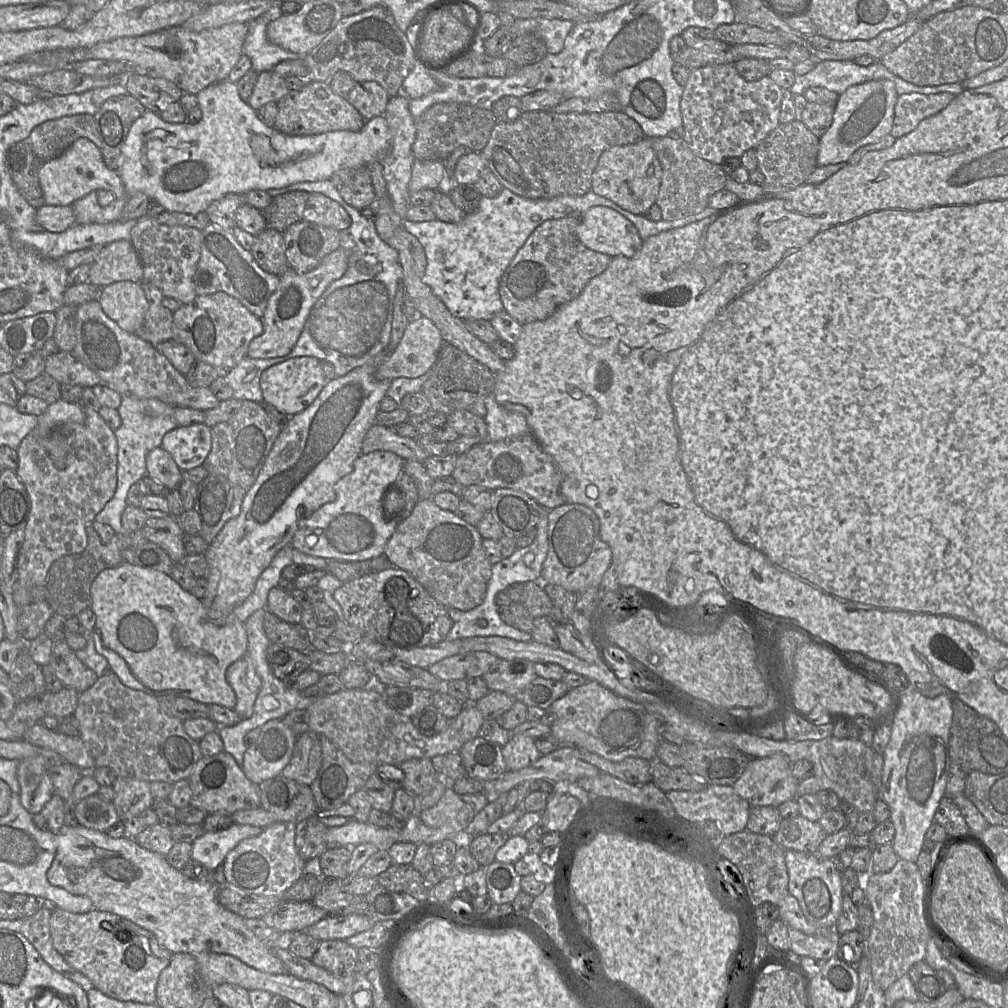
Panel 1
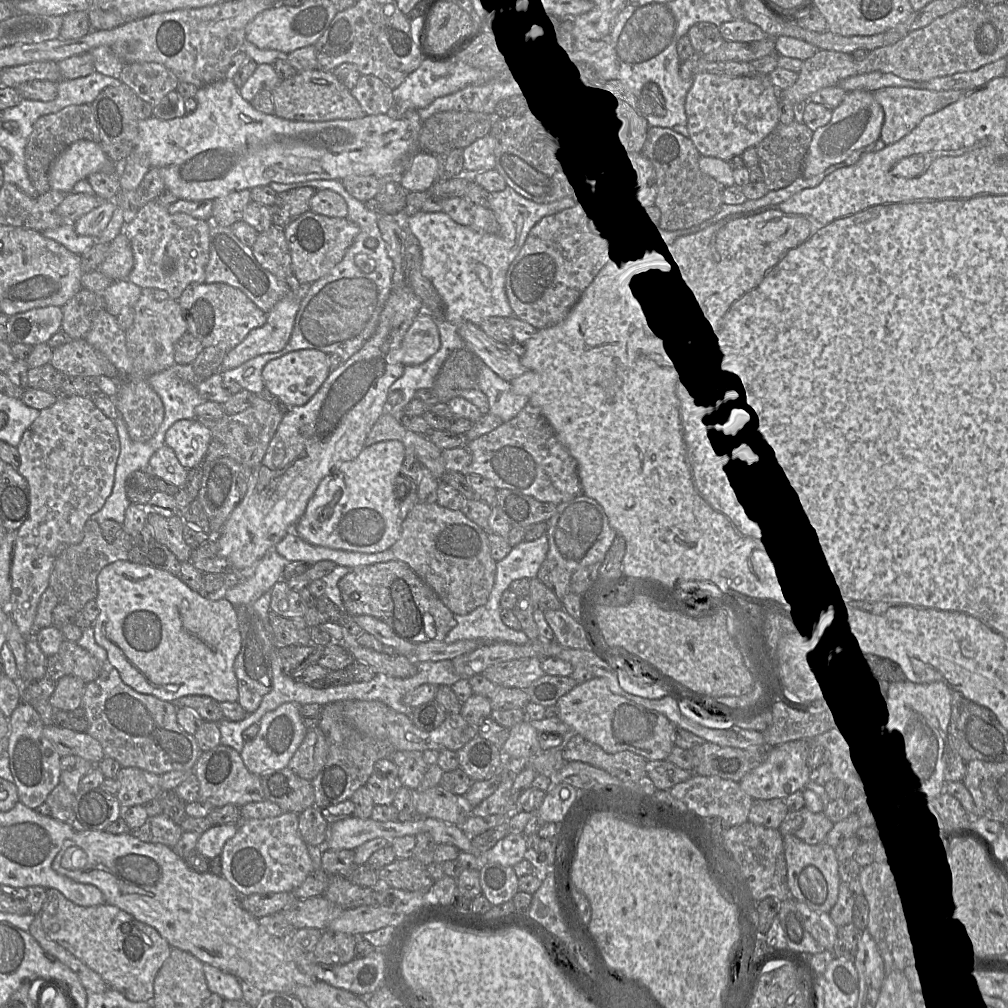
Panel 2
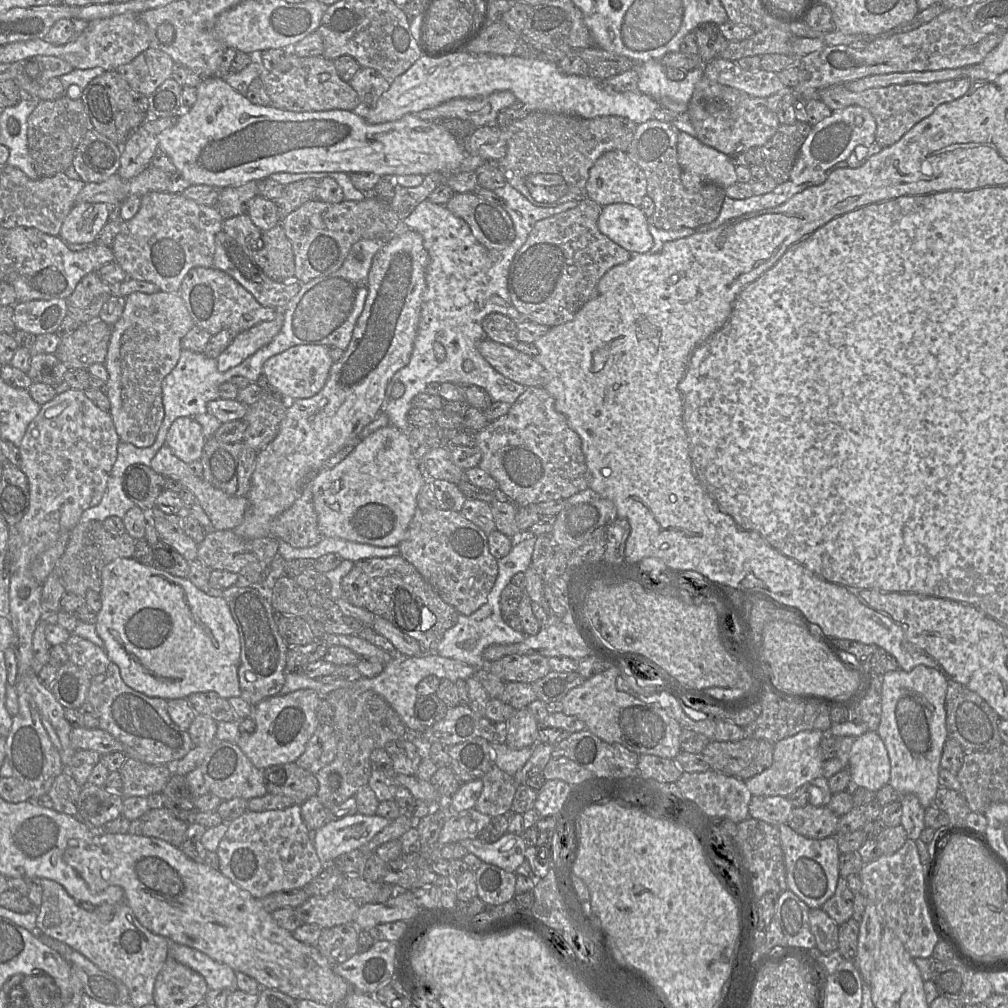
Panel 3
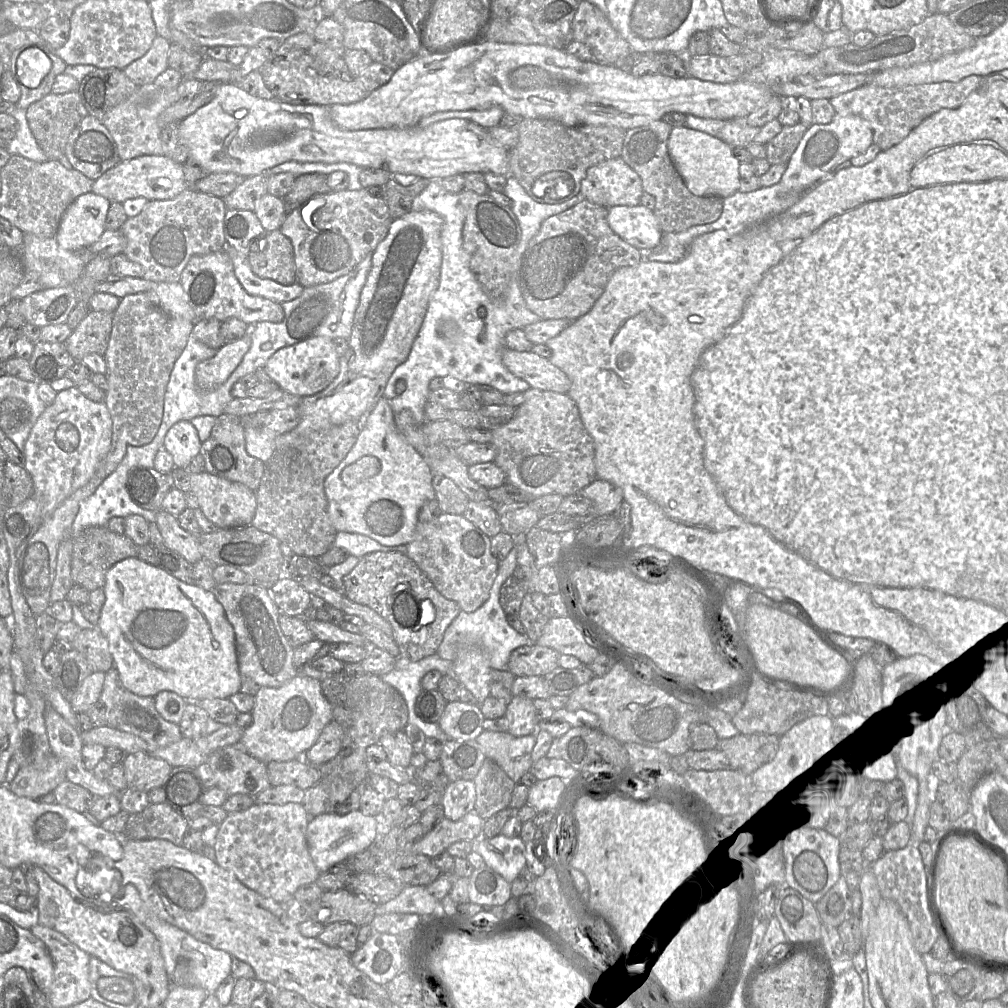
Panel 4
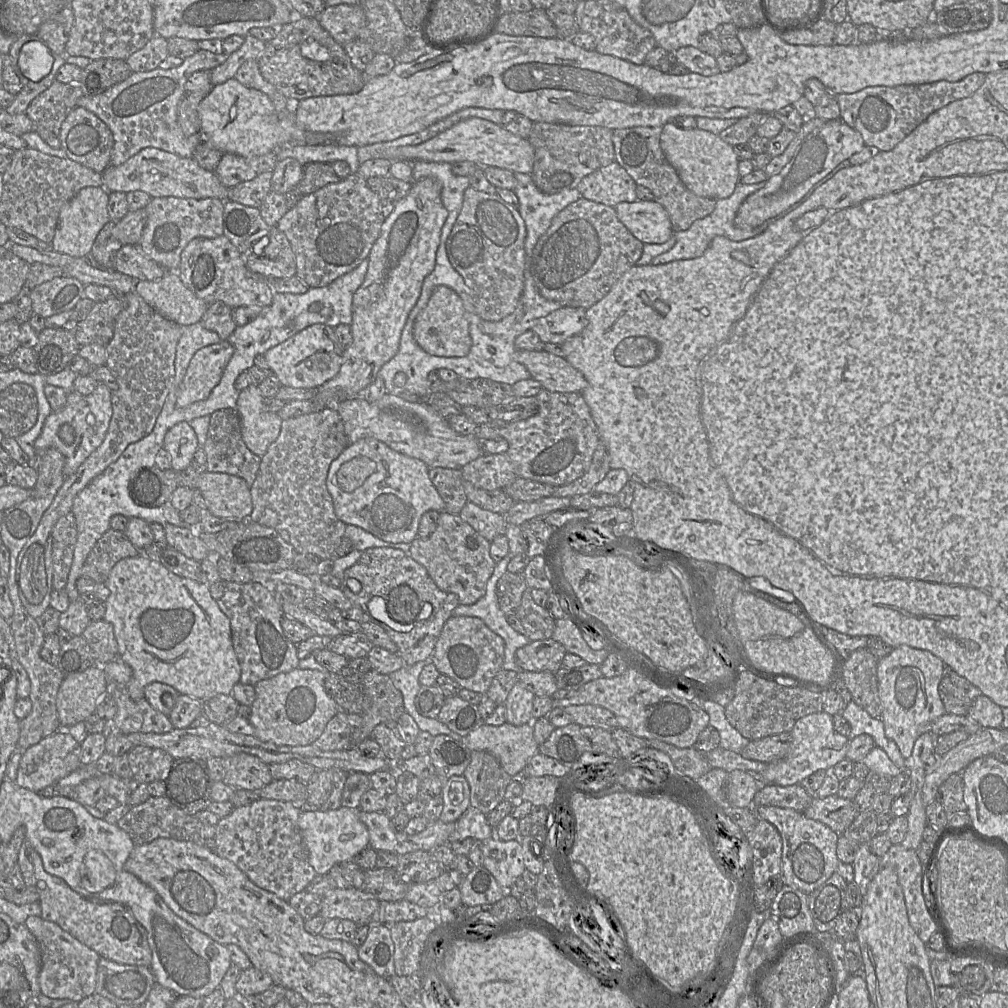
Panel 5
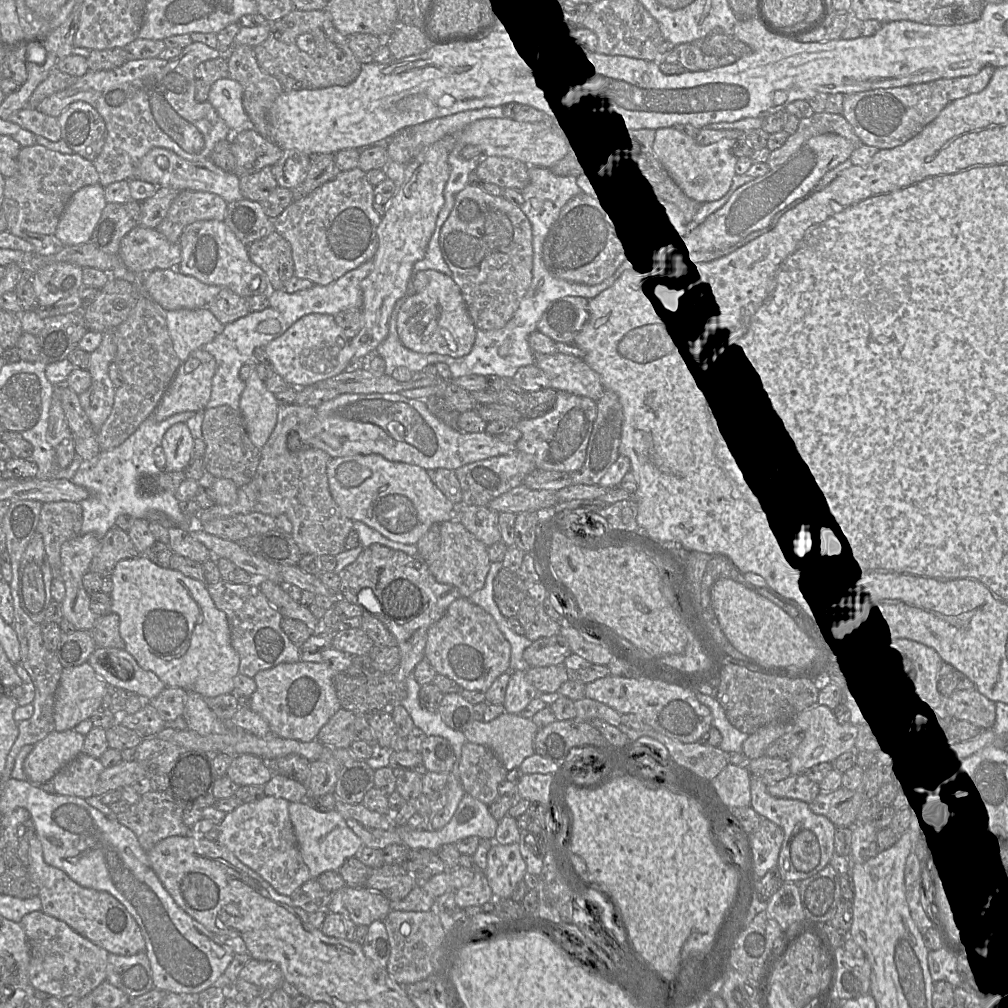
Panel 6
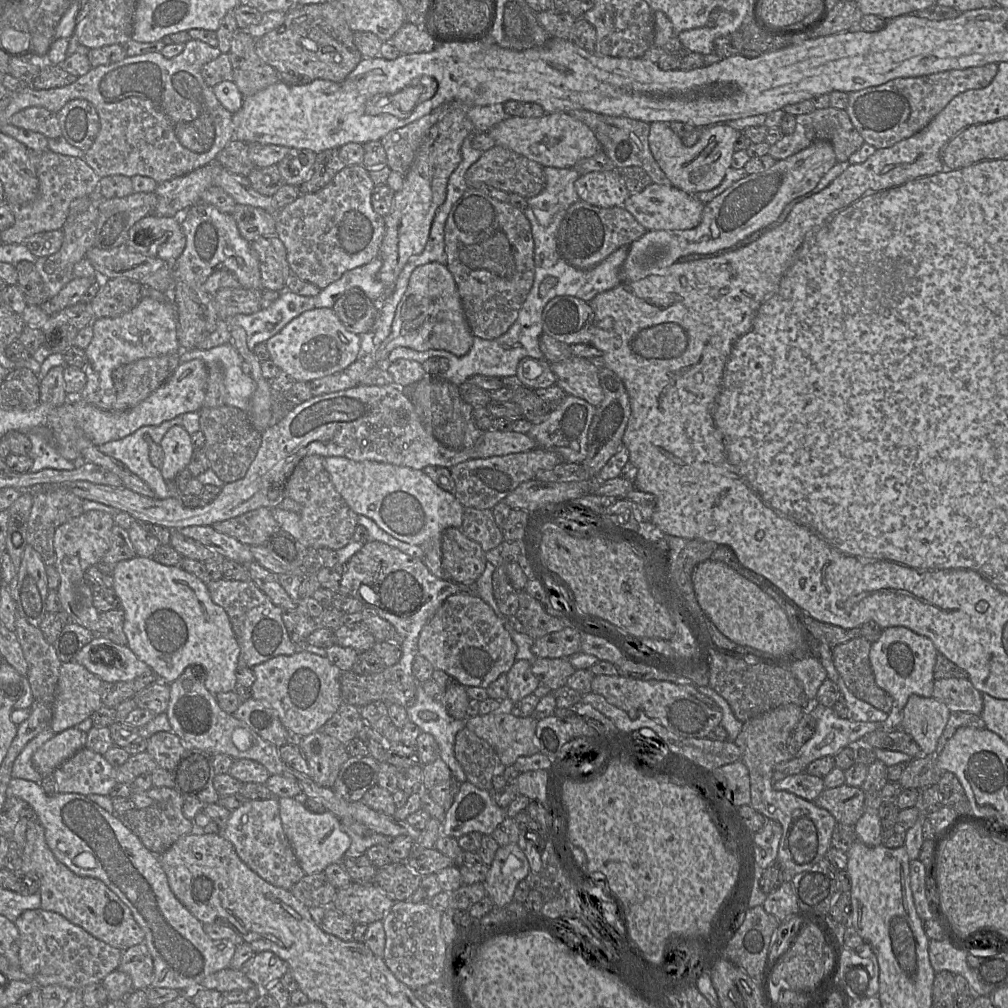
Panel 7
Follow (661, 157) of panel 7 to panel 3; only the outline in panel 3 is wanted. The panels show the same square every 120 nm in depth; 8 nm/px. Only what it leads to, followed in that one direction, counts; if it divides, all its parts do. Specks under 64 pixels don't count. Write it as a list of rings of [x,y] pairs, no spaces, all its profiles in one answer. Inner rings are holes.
[[[680,132],[677,139],[681,181],[690,192],[697,192],[705,182],[727,188],[737,182],[735,166],[729,156]]]

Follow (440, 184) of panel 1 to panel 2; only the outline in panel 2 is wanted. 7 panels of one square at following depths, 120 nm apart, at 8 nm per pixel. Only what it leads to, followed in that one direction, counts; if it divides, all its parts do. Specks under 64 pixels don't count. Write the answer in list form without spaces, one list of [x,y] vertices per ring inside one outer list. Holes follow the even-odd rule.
[[[417,151],[411,156],[399,182],[407,192],[427,191],[438,180],[438,170],[437,156]]]

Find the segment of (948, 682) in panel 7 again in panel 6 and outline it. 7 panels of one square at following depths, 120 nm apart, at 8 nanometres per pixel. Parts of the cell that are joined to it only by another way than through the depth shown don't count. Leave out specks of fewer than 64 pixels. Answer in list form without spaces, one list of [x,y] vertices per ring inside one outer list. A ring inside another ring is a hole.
[[[975,689],[959,690],[949,697],[943,698],[943,706],[953,717],[964,720],[981,727],[992,729],[996,719],[995,702]]]

